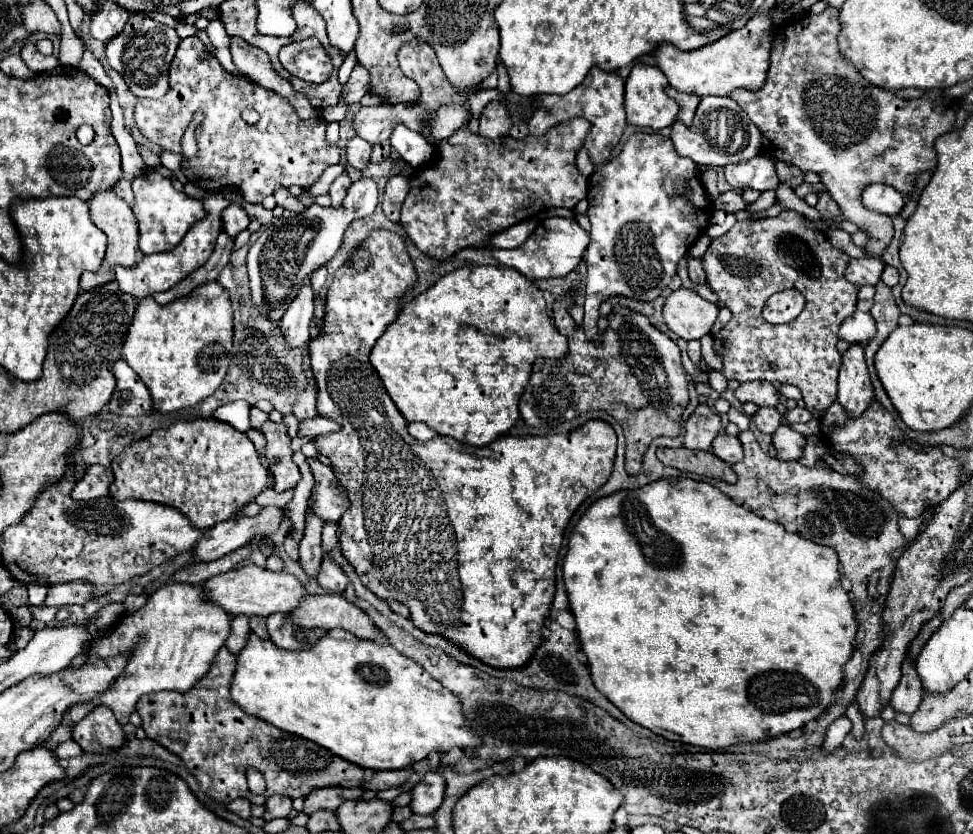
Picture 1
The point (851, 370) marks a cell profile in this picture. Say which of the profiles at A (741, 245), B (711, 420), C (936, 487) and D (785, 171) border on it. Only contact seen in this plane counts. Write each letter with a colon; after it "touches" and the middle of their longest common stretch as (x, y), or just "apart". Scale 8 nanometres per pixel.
A: touches (837, 377)
B: apart
C: touches (847, 414)
D: apart

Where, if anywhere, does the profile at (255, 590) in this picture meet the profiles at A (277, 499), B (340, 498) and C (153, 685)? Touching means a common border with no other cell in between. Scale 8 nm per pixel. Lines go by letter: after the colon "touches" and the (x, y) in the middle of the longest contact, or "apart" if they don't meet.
A: apart
B: apart
C: touches (214, 603)

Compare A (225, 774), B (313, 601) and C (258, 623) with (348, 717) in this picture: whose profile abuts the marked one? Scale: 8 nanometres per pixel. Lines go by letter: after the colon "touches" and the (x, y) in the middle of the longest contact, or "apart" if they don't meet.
A: touches (281, 728)
B: touches (351, 632)
C: touches (258, 636)

